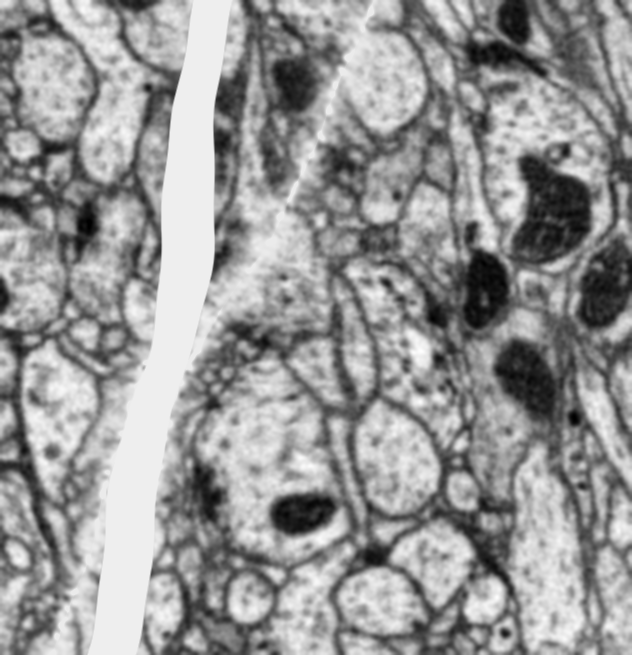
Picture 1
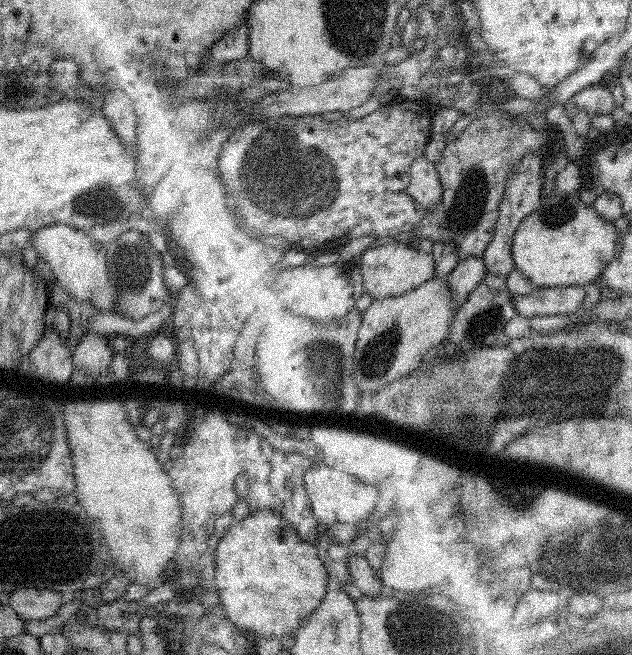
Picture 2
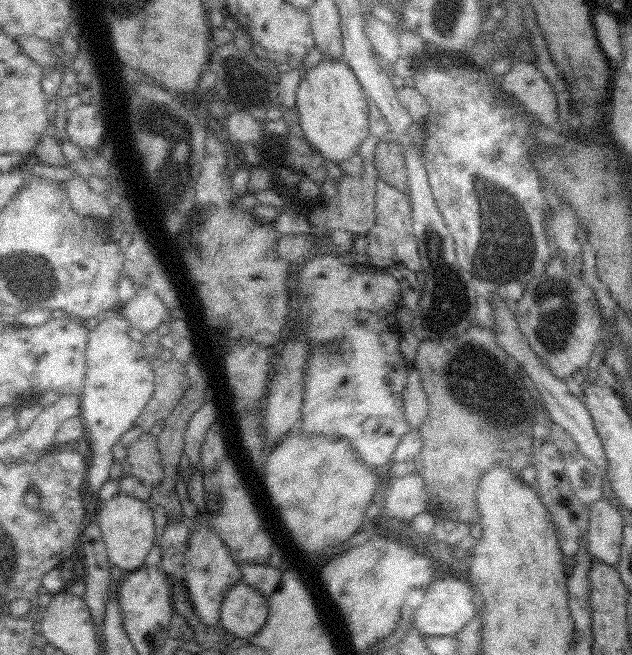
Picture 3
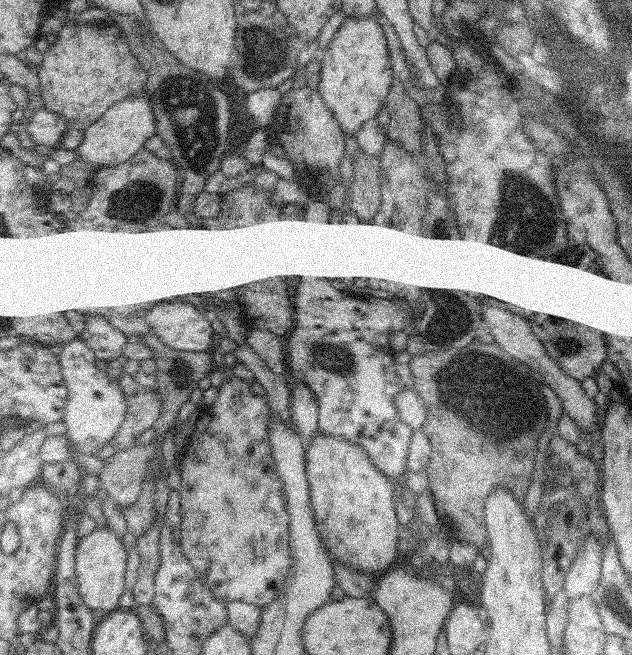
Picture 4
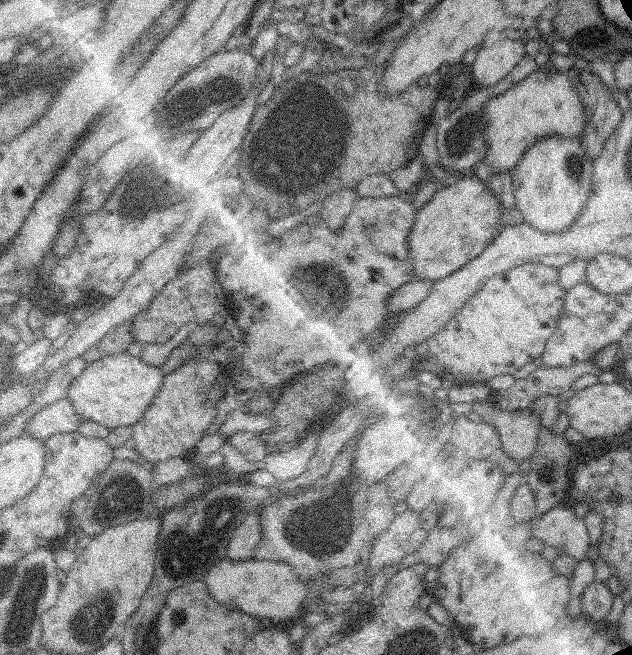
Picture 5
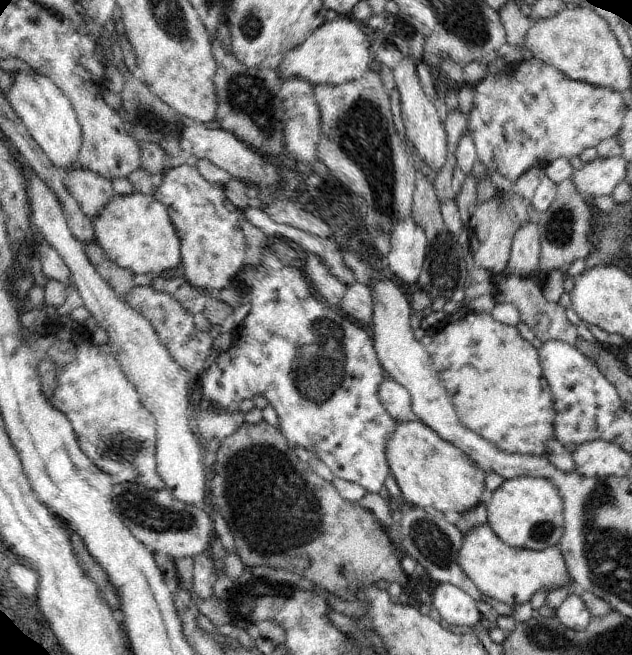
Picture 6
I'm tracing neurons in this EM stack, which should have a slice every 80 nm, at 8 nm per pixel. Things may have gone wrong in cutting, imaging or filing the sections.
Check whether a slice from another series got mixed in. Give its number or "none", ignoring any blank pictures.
2

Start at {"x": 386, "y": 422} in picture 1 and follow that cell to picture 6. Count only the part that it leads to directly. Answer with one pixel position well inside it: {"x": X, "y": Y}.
{"x": 434, "y": 475}

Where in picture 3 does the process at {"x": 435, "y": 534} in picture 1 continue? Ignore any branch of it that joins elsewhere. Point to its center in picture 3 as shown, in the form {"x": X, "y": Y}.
{"x": 374, "y": 576}

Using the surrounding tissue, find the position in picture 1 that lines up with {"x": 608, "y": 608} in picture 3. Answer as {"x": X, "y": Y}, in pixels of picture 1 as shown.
{"x": 618, "y": 606}

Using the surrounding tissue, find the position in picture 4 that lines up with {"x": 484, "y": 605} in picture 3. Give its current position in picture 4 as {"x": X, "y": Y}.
{"x": 490, "y": 630}

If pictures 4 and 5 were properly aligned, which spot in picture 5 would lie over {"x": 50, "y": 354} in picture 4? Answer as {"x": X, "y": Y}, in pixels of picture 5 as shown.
{"x": 443, "y": 573}

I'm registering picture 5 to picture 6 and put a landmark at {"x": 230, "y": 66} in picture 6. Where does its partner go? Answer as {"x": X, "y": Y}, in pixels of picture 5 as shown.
{"x": 166, "y": 581}

